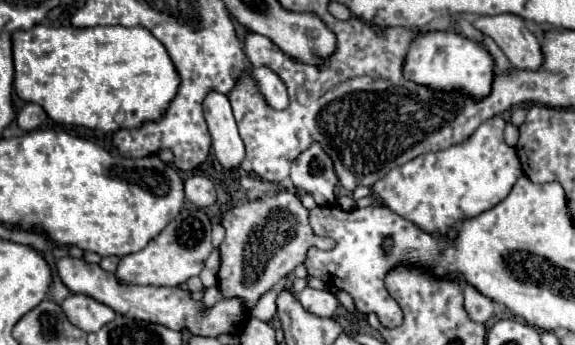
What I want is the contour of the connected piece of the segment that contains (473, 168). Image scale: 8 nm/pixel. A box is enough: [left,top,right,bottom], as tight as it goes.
[371,116,523,236]

